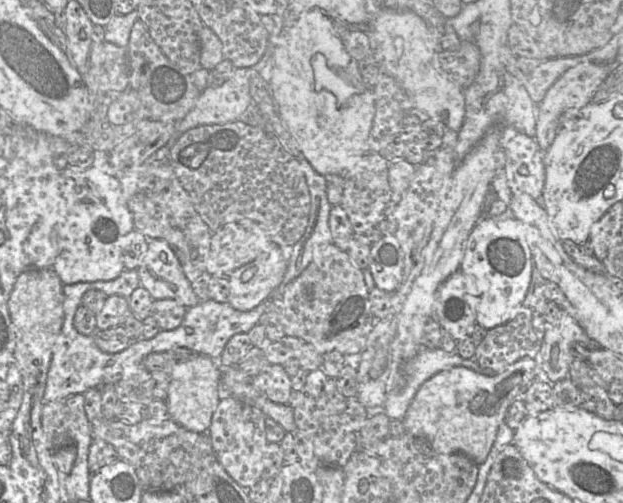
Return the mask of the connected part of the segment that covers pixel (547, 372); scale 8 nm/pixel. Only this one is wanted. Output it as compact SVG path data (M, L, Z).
M561 309L561 316L553 325L546 326L541 348L537 355L542 377L551 383L569 376L573 360L571 347L574 343L595 346L573 315Z

